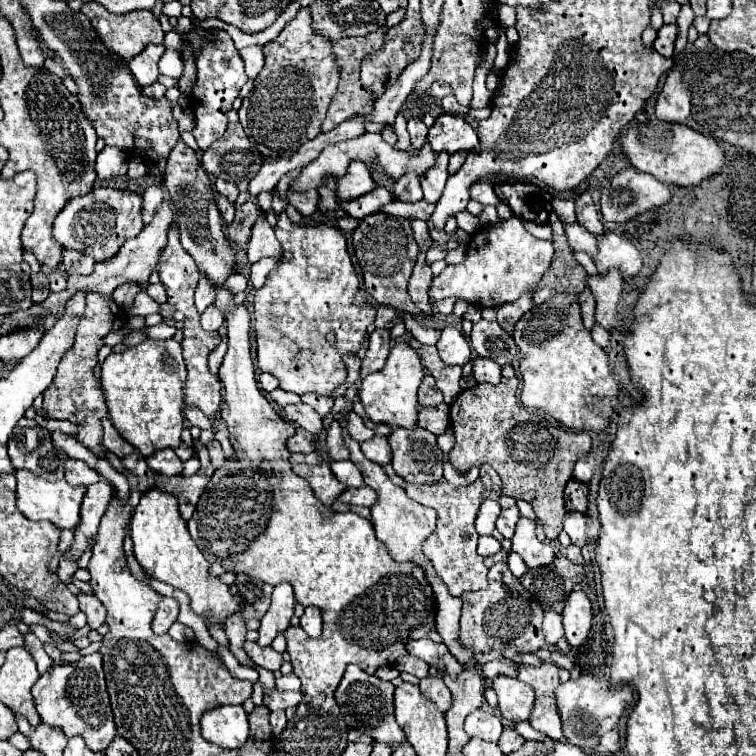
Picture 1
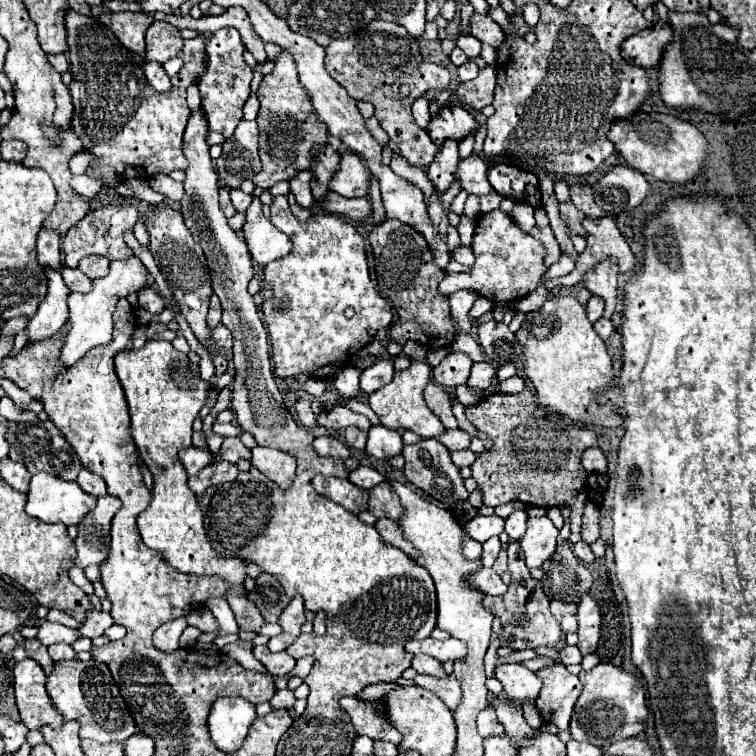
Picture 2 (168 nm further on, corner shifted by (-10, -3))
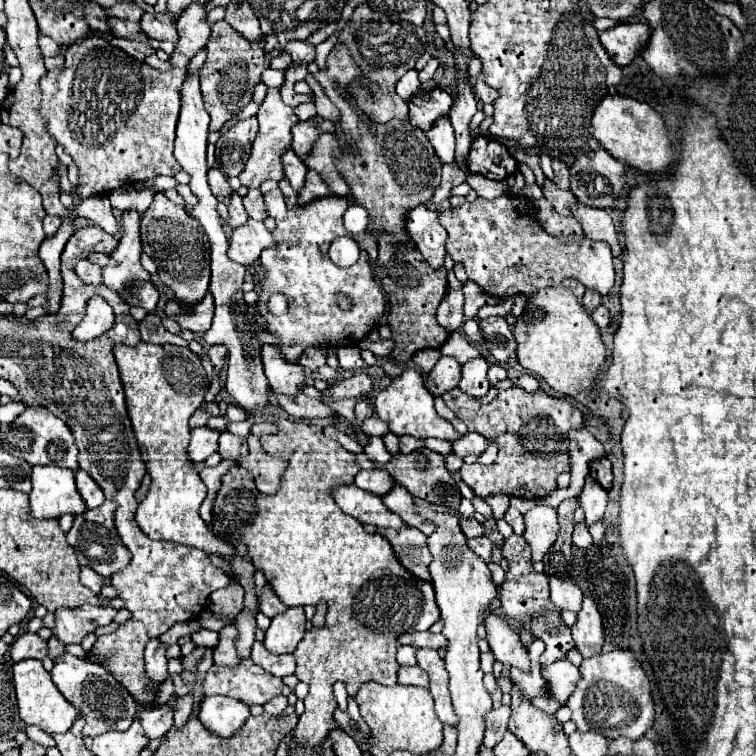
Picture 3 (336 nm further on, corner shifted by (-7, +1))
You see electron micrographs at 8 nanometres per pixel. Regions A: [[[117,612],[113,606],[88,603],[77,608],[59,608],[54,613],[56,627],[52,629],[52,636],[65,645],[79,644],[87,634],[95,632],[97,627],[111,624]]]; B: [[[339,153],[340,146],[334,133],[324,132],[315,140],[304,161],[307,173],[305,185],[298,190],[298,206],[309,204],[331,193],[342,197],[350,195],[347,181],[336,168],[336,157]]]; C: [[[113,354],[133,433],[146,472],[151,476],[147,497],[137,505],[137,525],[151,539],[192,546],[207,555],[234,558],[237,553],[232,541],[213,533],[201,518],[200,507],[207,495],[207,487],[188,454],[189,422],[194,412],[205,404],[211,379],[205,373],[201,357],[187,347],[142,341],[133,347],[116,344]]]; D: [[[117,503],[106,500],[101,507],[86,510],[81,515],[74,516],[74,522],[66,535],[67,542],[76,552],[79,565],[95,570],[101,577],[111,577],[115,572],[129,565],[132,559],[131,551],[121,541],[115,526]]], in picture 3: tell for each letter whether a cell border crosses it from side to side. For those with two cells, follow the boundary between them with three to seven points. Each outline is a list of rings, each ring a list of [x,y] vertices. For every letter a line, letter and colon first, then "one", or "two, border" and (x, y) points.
A: one
B: two, border (307, 169), (312, 168), (332, 192)
C: one
D: one

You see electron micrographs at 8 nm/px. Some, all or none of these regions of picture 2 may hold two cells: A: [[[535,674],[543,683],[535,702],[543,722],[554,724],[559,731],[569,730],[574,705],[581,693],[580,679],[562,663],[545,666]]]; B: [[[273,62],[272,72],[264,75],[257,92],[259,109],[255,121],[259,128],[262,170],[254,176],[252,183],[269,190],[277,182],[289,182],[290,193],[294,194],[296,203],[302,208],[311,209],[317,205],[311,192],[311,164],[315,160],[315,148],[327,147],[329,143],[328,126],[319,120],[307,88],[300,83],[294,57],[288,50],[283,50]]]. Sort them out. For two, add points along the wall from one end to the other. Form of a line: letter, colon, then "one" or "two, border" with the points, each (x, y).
A: one
B: two, border (310, 169), (303, 169), (289, 182)

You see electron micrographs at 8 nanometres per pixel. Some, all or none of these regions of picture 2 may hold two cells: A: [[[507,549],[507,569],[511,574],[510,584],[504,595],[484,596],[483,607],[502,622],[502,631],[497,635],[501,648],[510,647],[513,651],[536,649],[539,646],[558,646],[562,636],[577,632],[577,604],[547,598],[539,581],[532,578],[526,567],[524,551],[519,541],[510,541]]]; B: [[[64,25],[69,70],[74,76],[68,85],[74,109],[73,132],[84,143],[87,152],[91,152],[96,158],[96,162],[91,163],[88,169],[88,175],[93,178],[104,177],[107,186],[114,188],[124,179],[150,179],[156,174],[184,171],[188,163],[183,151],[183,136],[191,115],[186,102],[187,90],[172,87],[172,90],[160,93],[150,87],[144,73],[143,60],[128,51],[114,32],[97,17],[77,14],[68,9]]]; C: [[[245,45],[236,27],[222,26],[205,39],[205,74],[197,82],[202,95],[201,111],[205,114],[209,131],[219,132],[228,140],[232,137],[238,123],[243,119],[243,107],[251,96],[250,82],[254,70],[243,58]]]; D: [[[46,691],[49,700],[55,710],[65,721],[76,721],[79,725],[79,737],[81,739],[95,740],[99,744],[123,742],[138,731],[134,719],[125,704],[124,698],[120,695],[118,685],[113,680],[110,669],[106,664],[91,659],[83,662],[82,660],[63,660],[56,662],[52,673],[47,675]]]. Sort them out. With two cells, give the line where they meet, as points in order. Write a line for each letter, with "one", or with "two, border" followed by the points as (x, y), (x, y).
A: two, border (550, 601), (548, 604), (550, 613), (559, 623), (563, 634)
B: one
C: one
D: one

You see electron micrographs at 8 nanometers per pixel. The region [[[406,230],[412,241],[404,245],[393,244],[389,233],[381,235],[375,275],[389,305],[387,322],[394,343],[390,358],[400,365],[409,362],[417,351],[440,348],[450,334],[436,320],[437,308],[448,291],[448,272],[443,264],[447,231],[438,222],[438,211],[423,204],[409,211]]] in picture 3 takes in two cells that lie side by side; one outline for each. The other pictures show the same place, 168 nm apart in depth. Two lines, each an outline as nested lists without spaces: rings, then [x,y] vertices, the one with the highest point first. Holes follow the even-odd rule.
[[[416,206],[406,217],[406,230],[430,268],[444,267],[447,231],[438,222],[437,210]]]
[[[389,233],[381,235],[378,241],[377,265],[375,279],[384,291],[389,305],[387,322],[394,343],[391,360],[403,365],[417,351],[443,346],[450,333],[437,322],[436,313],[448,291],[446,268],[430,268],[413,241],[395,245],[390,241]]]

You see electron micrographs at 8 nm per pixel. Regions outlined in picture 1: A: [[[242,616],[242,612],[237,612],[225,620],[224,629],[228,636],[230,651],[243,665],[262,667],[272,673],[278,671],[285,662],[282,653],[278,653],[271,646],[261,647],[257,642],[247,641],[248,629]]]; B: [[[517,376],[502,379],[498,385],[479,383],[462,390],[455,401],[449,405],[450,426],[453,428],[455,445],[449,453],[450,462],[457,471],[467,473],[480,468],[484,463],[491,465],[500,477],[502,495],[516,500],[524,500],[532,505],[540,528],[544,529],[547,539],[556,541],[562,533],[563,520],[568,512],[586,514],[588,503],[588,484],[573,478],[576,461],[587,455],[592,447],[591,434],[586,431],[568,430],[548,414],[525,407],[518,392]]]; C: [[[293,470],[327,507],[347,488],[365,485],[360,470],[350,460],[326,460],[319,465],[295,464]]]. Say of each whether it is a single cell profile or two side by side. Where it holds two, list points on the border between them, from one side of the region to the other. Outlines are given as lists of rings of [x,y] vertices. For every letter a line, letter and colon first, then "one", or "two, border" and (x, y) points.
A: two, border (246, 640), (242, 648), (255, 666)
B: two, border (573, 478), (564, 487), (564, 506), (568, 511)
C: two, border (329, 461), (328, 465), (331, 472), (347, 487)

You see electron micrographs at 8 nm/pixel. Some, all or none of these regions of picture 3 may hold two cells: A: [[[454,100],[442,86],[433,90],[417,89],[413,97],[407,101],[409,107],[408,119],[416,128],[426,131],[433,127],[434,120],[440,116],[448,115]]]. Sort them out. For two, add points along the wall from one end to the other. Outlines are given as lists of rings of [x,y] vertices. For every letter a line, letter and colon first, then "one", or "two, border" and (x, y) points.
A: one

